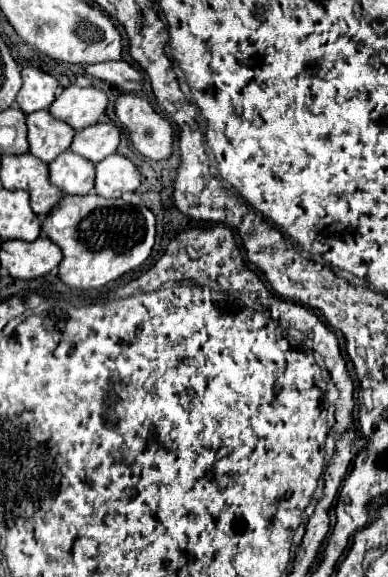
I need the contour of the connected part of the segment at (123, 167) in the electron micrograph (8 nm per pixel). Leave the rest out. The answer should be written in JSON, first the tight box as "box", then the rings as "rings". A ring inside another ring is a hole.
{"box":[96,154,142,198],"rings":[[[112,154],[96,164],[96,194],[104,198],[120,198],[124,192],[134,192],[142,184],[140,170],[122,154]]]}

